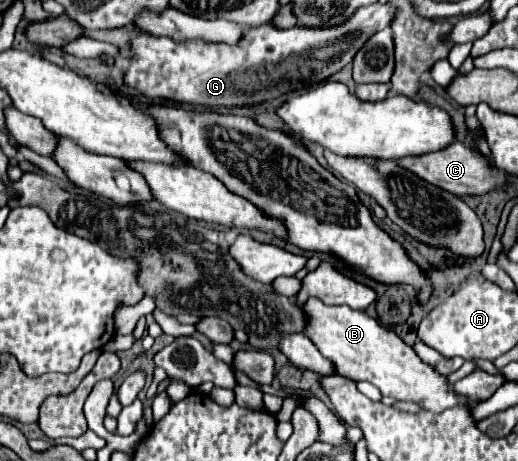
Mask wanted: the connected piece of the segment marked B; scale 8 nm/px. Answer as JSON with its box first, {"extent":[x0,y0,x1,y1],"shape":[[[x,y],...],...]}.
{"extent":[304,299,478,413],"shape":[[[308,299],[304,305],[304,313],[310,319],[308,331],[304,335],[318,347],[318,351],[334,361],[336,373],[348,377],[352,381],[370,381],[380,389],[384,397],[392,397],[396,401],[412,401],[418,403],[424,411],[440,413],[442,409],[464,405],[476,407],[478,401],[466,395],[454,393],[454,385],[446,375],[440,375],[432,365],[424,363],[410,345],[406,345],[392,329],[384,327],[380,321],[368,317],[364,311],[348,309],[346,305],[328,307],[320,299]]]}

